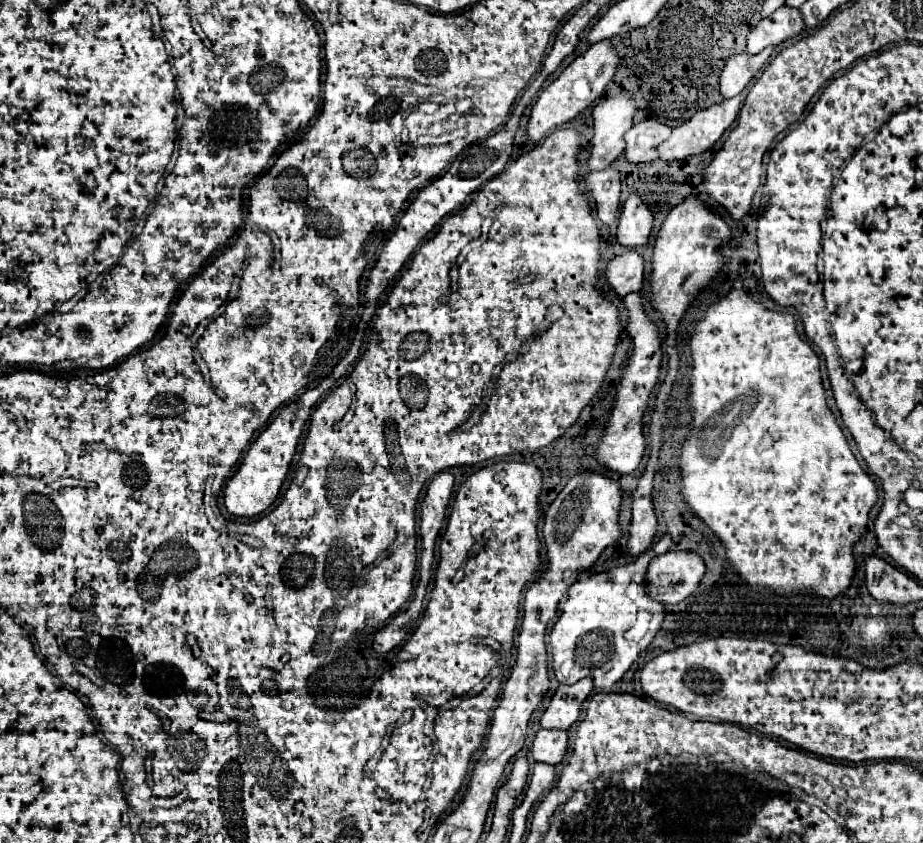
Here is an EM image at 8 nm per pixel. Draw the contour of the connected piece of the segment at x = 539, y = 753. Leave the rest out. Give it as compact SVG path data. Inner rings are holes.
M541 729L533 741L533 759L537 763L561 763L567 751L567 731L547 731Z

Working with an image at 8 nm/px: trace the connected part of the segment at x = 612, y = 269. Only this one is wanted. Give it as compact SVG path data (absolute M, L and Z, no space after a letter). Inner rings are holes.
M635 249L625 251L623 255L611 259L605 267L605 279L615 295L621 299L627 293L637 293L643 285L643 259Z

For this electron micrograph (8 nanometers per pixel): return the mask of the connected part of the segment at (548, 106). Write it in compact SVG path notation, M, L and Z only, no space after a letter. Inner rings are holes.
M599 41L591 45L579 59L575 59L567 69L563 69L563 73L553 83L549 83L545 91L539 95L525 129L527 141L537 145L541 139L547 137L549 131L559 127L561 123L575 119L583 109L587 109L597 97L603 95L603 89L611 81L615 67L617 67L617 53L611 41Z

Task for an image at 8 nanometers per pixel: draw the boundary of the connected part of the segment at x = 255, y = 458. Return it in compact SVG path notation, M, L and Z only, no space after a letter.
M317 387L317 389L305 391L297 401L281 407L281 413L269 423L269 427L249 447L237 473L229 479L229 483L225 487L225 507L231 515L255 517L273 505L273 501L277 499L279 489L285 481L285 475L293 461L293 455L297 451L303 427L305 427L307 419L311 417L311 409L319 401L319 397L321 397L321 393Z

